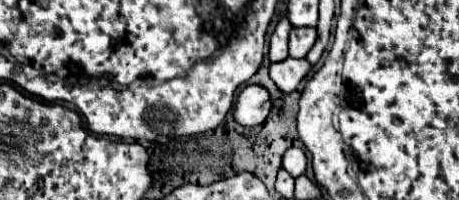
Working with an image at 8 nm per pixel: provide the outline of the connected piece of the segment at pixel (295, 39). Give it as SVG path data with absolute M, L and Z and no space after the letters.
M292 28L290 32L290 56L304 58L316 42L316 28Z

